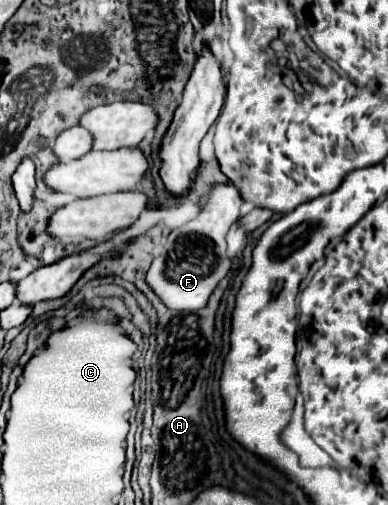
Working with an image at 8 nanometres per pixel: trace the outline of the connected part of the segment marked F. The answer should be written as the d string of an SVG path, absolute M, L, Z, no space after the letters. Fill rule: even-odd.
M218 184L210 192L202 214L168 236L164 250L152 260L146 276L146 282L168 308L194 312L208 304L210 294L232 266L230 258L226 256L226 234L230 226L240 220L240 206L242 196L232 184Z

